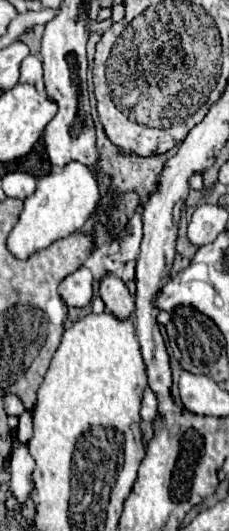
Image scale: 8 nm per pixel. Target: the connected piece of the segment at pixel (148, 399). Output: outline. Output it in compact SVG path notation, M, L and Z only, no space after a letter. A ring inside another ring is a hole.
M145 388L143 402L141 402L141 418L153 422L155 416L157 416L157 396L149 388Z

